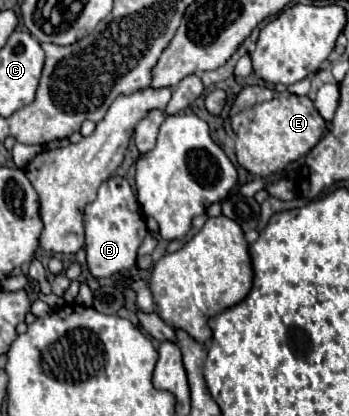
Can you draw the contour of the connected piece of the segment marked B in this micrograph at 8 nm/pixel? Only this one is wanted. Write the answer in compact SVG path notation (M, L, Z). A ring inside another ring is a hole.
M110 177L98 189L98 197L84 209L86 229L86 261L94 277L112 277L128 273L136 265L136 253L148 229L136 195L124 177Z

